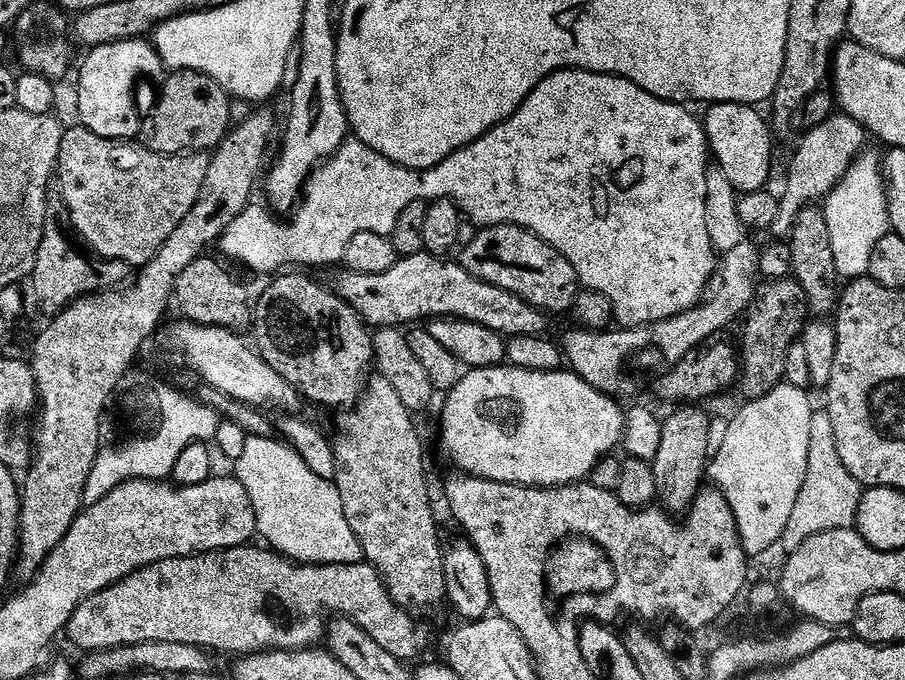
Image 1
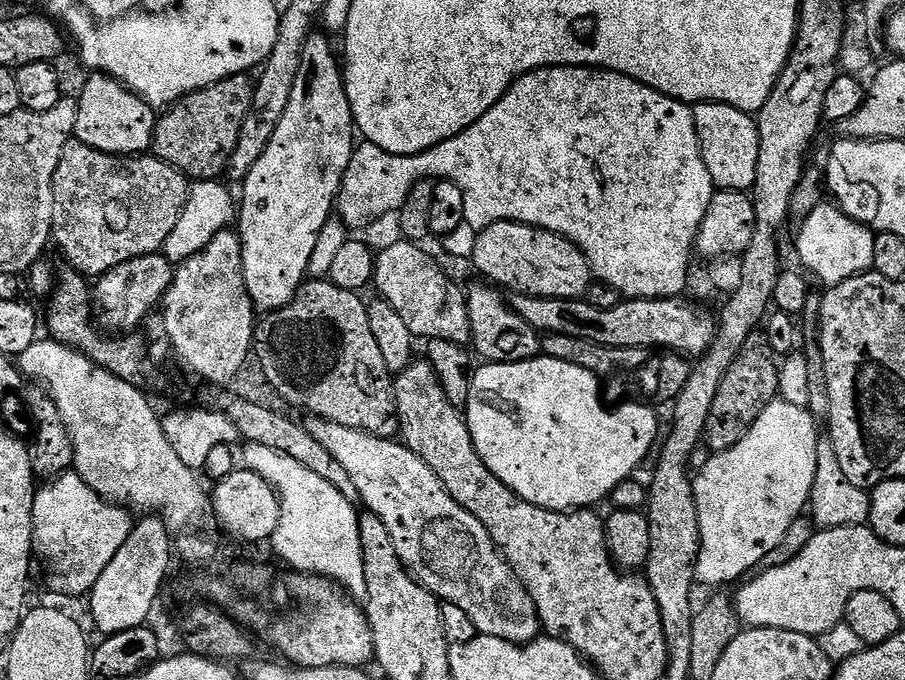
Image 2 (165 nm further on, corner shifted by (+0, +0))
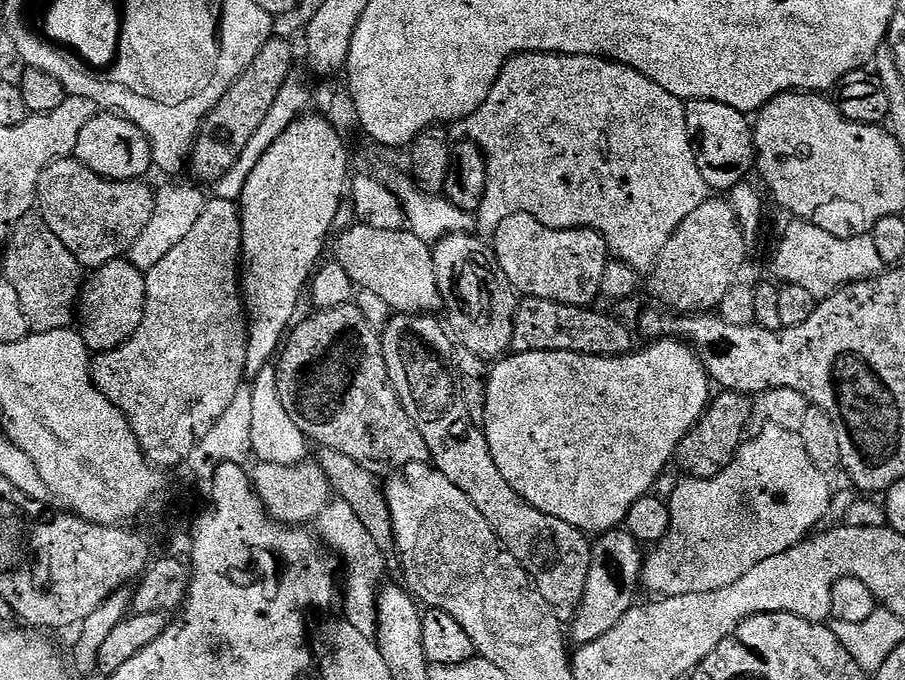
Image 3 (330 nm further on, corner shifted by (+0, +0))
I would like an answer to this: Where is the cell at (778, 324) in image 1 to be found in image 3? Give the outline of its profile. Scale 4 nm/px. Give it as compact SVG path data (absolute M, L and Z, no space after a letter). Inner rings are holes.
M727 390L719 394L720 397L717 395L711 401L703 419L696 424L696 427L690 429L686 438L682 438L682 442L676 447L674 464L685 477L693 476L703 480L718 478L718 474L722 474L726 466L735 462L741 445L746 440L744 431L747 430L748 423L752 420L753 397Z

